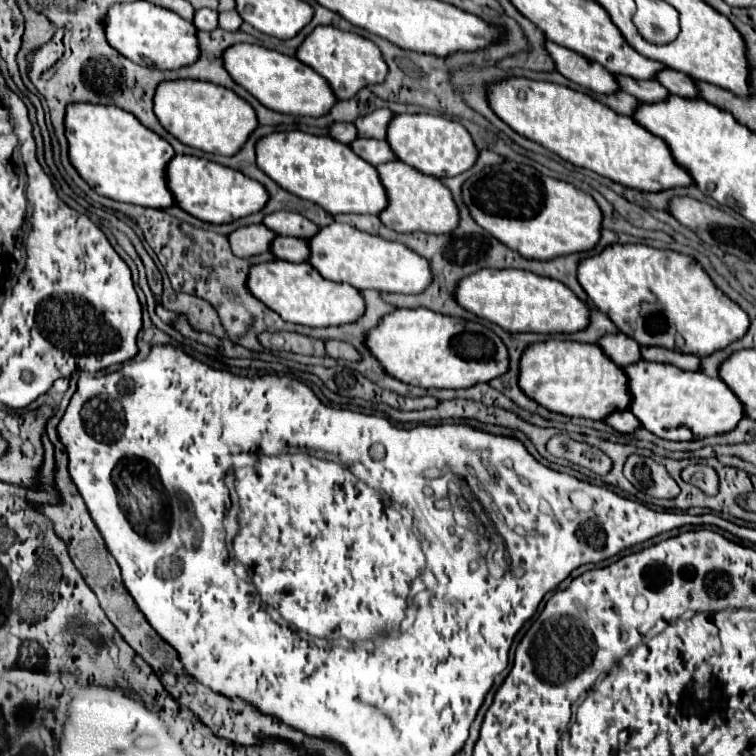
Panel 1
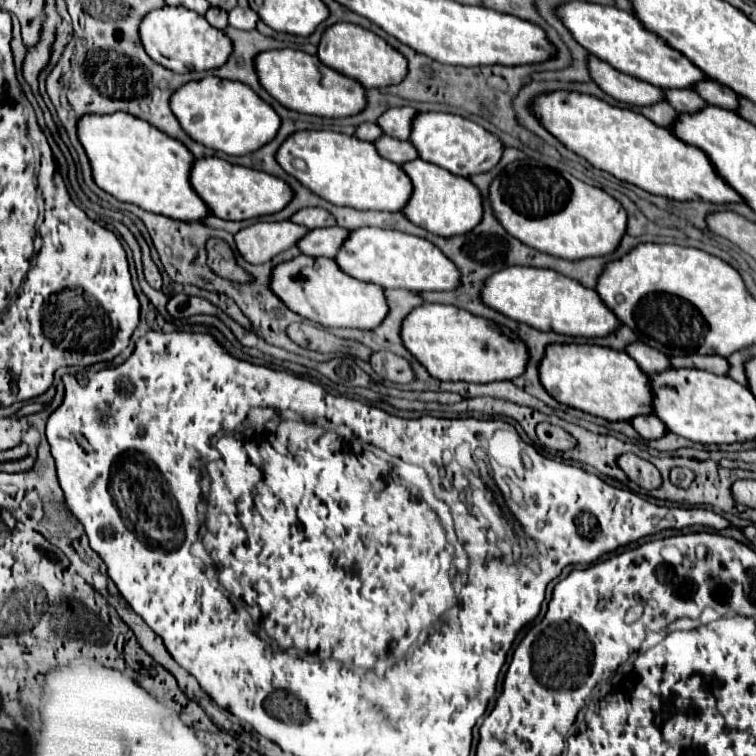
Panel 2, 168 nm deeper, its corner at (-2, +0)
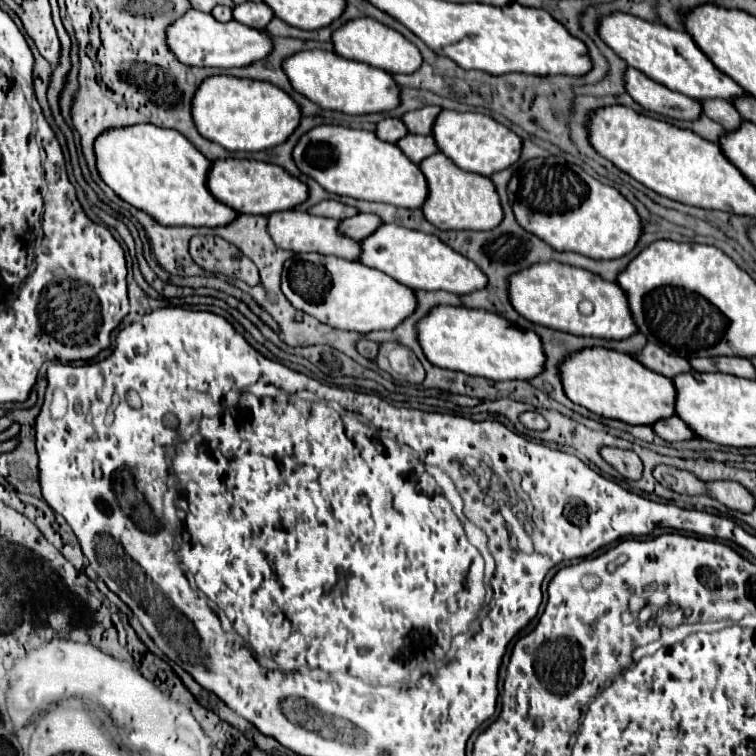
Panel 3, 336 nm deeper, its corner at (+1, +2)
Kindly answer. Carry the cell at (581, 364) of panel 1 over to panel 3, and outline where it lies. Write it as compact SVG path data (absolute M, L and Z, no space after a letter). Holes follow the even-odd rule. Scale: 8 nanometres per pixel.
M583 348L577 350L573 354L567 356L567 360L563 360L563 364L559 364L559 376L563 380L563 390L567 394L567 398L603 418L615 418L627 424L653 424L661 418L669 418L673 416L673 402L675 402L675 388L671 384L671 378L665 378L645 366L641 366L637 360L633 360L629 354L617 352L617 350L609 350L609 348Z

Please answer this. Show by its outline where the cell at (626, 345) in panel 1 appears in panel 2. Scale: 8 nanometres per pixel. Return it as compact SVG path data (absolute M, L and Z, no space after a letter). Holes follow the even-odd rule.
M634 342L626 348L626 352L638 362L638 366L646 372L646 374L658 374L658 372L666 372L670 370L670 358L654 348L650 348L648 344L642 342Z

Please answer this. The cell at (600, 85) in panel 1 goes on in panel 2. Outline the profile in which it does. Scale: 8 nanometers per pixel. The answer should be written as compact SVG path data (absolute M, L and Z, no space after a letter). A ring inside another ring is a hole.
M590 56L590 76L592 80L612 98L632 104L632 106L652 106L664 102L664 90L650 86L644 80L638 80L630 74L618 72L608 62Z

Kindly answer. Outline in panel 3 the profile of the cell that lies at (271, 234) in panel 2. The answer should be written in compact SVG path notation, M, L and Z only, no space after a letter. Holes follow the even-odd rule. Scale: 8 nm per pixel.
M285 210L285 212L275 212L269 216L267 230L269 230L269 236L273 238L273 242L283 250L335 254L345 260L357 260L359 242L341 236L337 226L339 226L339 222L331 220L331 218L319 218L319 216L311 216L307 212L299 212L299 210Z

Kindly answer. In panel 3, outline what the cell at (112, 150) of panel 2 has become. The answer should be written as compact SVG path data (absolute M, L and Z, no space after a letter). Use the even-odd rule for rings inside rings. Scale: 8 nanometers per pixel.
M135 124L131 128L109 128L103 136L95 138L93 148L95 148L95 158L97 158L97 170L103 182L119 198L147 212L163 226L215 228L215 226L225 226L237 218L237 214L229 206L217 202L207 190L207 172L209 172L211 162L201 152L197 152L197 148L193 148L191 142L183 134L175 130L157 128L153 124Z

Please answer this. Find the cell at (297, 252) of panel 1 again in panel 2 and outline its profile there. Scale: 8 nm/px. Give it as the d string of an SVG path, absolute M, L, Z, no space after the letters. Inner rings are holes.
M342 226L316 228L316 230L310 230L310 232L306 234L306 238L302 238L302 240L298 242L298 248L300 248L304 254L334 258L348 236L350 236L350 230L348 230L348 228L342 228Z

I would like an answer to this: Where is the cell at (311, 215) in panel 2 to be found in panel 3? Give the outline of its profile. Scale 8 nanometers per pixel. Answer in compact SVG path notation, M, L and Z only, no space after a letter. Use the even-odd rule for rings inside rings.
M323 200L315 206L311 206L307 210L309 214L315 214L315 216L325 216L325 218L333 218L333 220L343 220L343 218L349 218L349 216L355 216L357 210L351 208L351 206L345 206L337 200Z

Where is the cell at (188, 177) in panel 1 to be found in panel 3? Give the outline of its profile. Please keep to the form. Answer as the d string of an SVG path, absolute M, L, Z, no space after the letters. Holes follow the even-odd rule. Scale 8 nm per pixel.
M215 160L211 164L211 170L207 174L207 188L209 192L229 208L233 208L237 214L273 214L281 210L291 210L297 204L301 204L307 198L307 186L289 176L283 168L259 160Z

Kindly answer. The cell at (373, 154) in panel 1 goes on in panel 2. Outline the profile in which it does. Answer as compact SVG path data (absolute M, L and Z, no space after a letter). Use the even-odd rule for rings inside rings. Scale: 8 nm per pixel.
M386 136L386 138L380 138L380 142L374 142L378 152L392 160L394 164L406 164L410 160L416 160L418 158L418 150L414 148L414 144L410 140L398 140L398 138L392 138L392 136Z

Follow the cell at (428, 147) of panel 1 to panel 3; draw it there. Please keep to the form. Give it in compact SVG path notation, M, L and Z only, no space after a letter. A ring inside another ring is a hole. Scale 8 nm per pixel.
M443 110L433 124L433 138L441 154L451 158L455 166L481 176L491 176L517 162L521 152L521 138L507 126L495 122L491 116L481 112L453 112Z

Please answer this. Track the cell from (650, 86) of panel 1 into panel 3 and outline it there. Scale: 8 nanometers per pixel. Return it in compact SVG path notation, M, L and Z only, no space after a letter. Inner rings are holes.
M701 100L703 114L719 122L725 130L735 130L741 124L739 112L727 100Z

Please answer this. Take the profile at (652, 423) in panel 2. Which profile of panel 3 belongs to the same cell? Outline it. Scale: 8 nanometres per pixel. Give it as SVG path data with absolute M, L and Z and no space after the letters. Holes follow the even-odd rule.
M669 416L667 420L657 420L651 430L663 438L665 442L677 442L677 440L689 440L693 438L693 432L677 418L677 416Z

